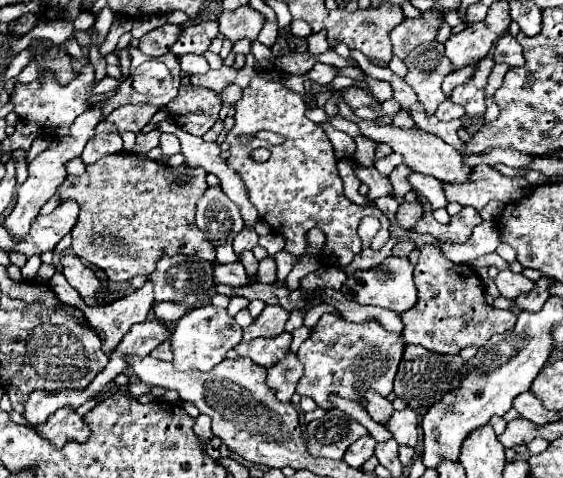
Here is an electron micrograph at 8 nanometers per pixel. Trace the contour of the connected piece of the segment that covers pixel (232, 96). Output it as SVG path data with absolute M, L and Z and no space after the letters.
M231 84L231 86L227 86L227 88L221 92L221 102L223 102L223 104L235 104L241 96L243 96L243 90L241 90L239 86Z

